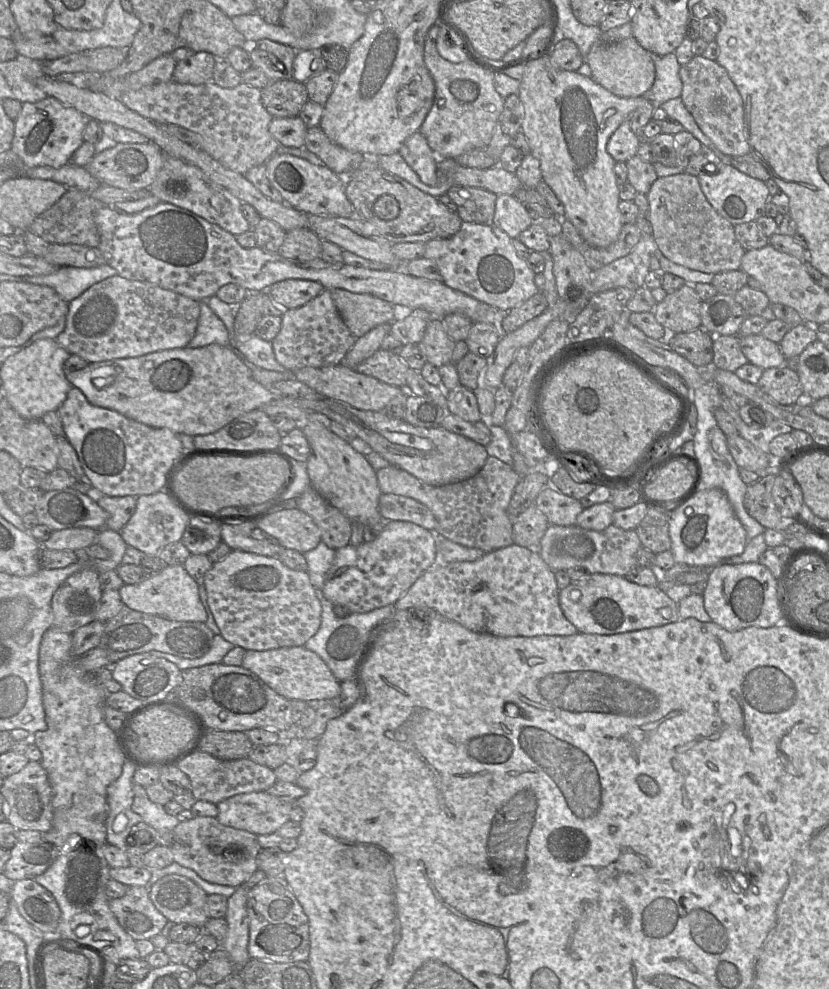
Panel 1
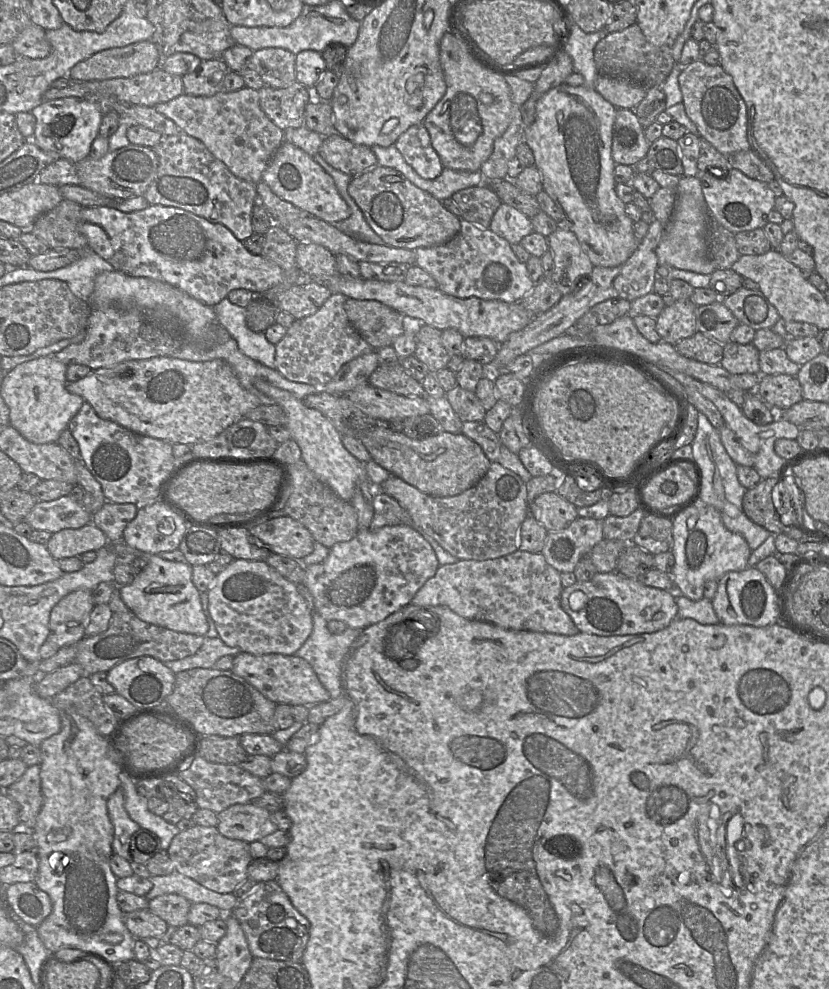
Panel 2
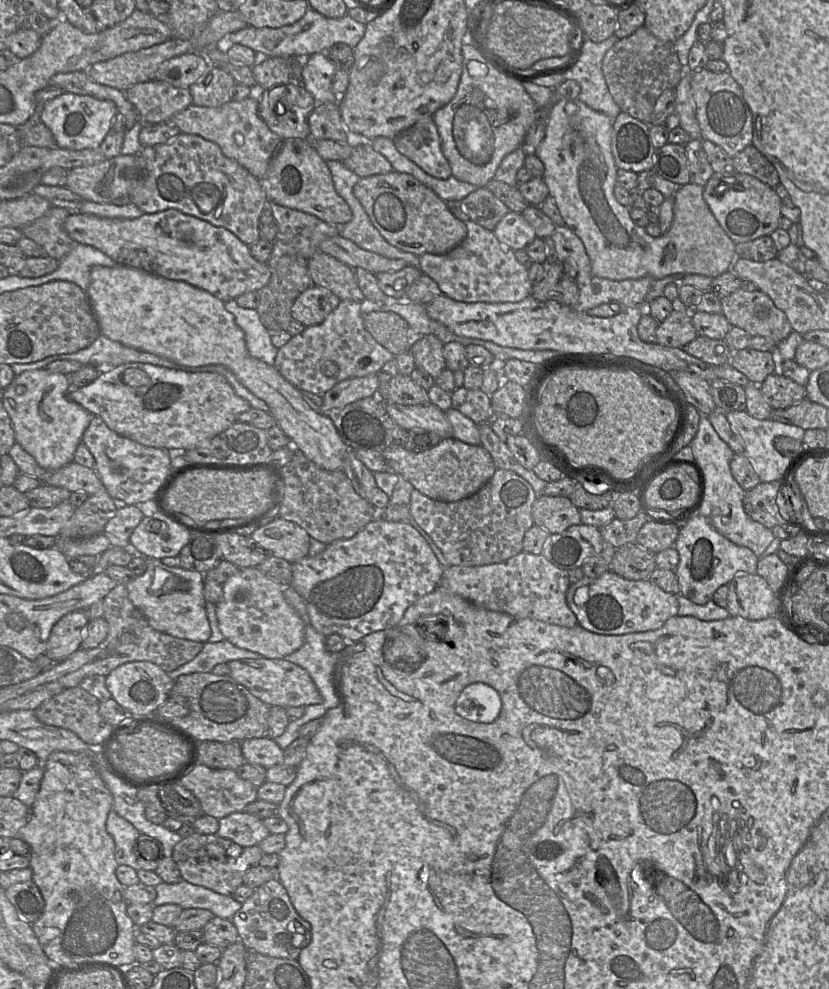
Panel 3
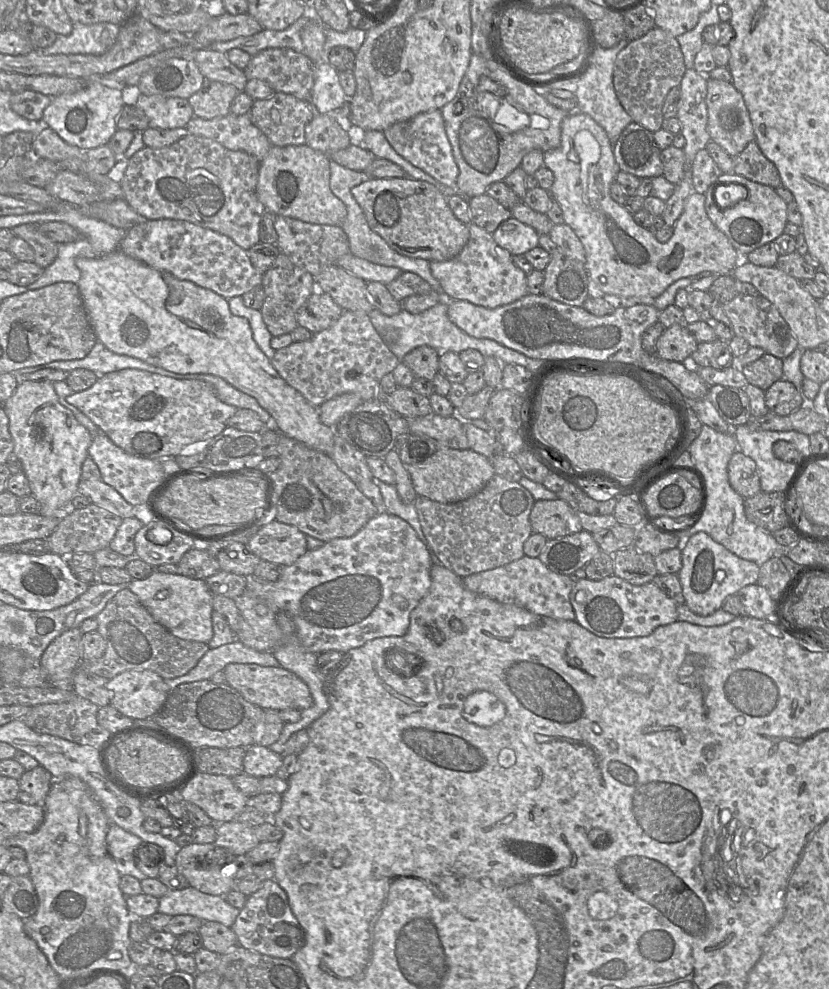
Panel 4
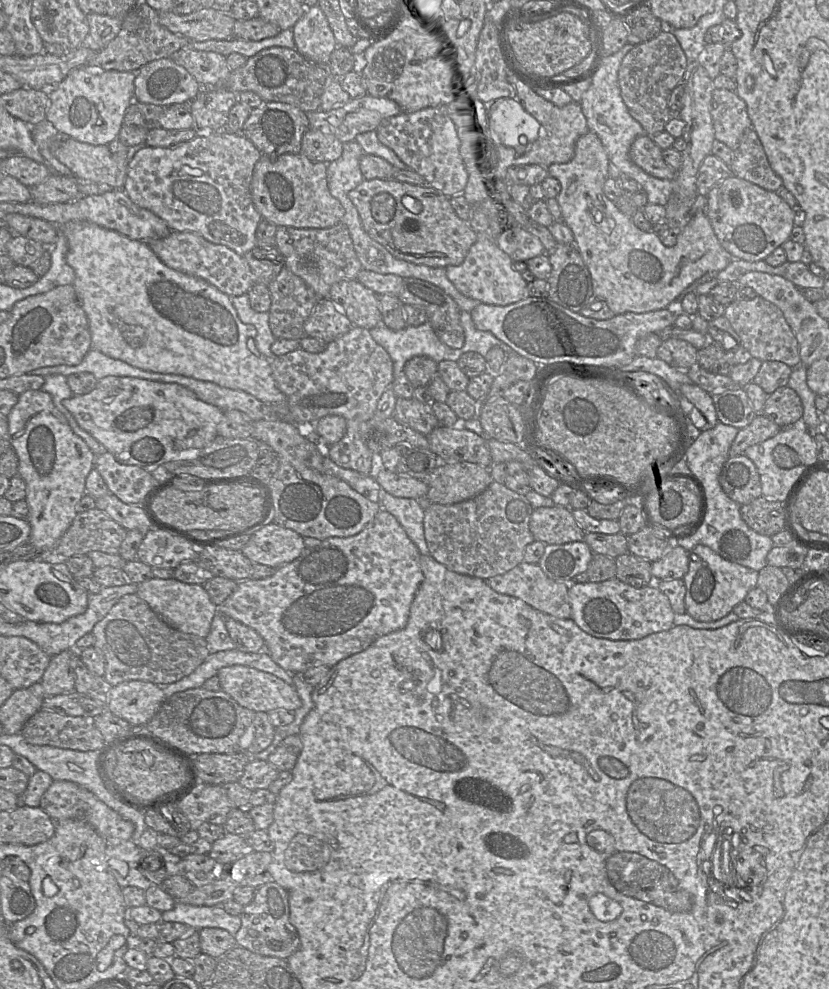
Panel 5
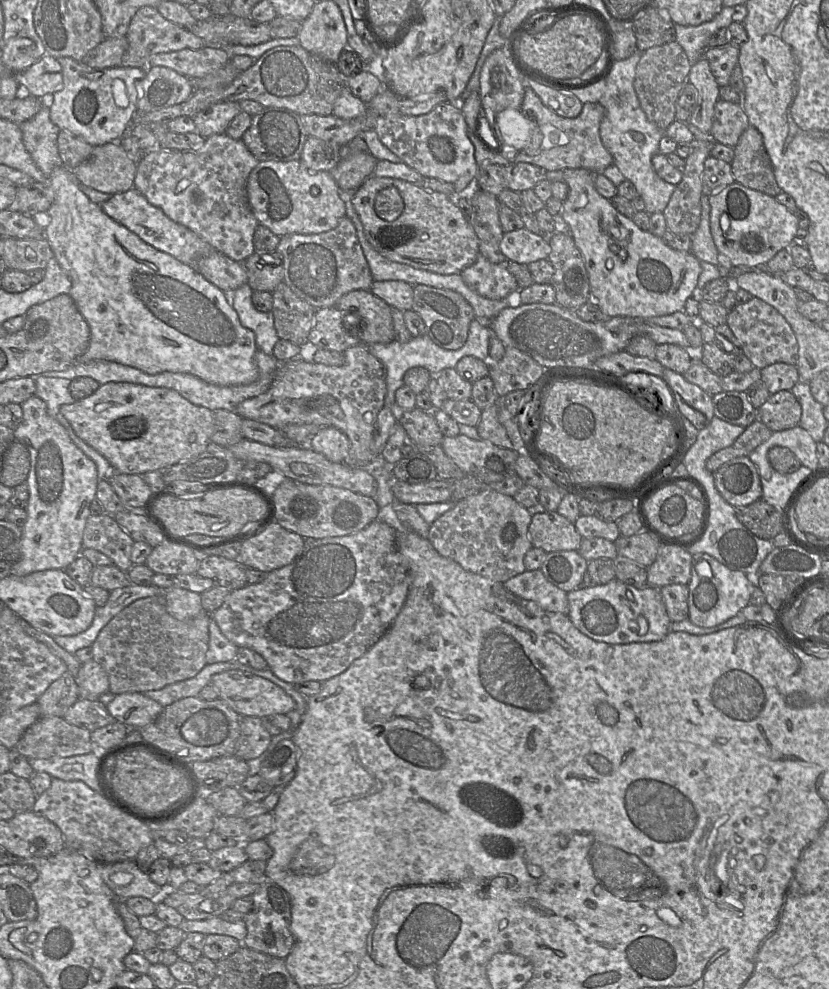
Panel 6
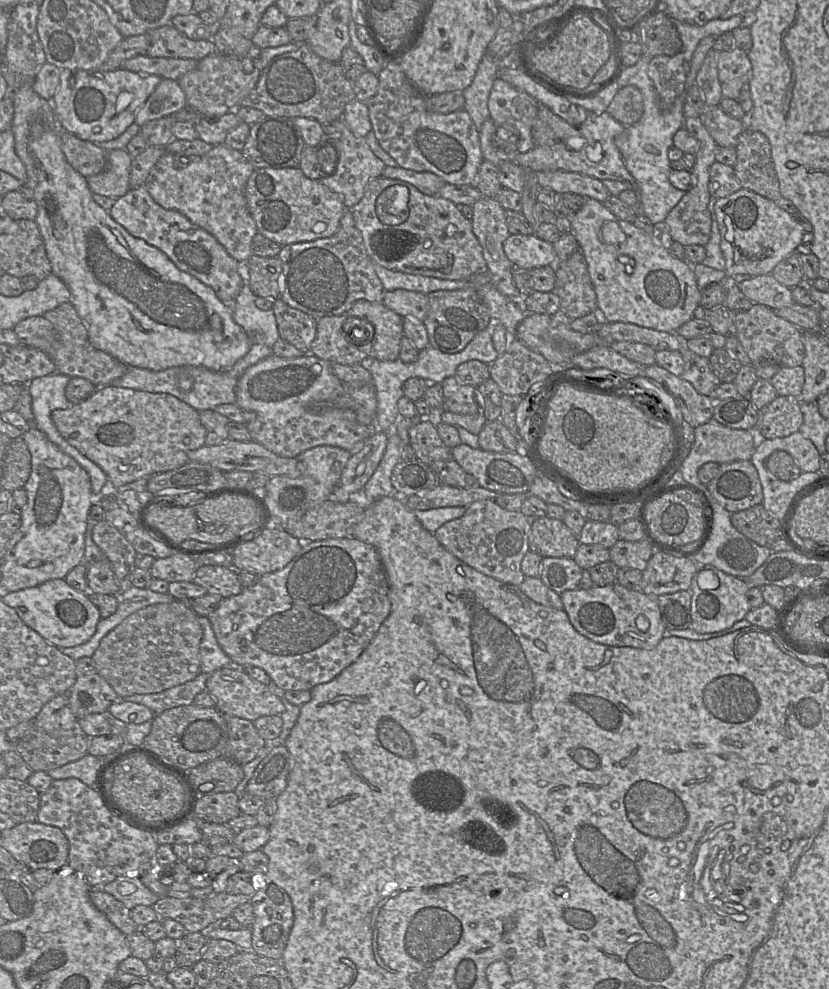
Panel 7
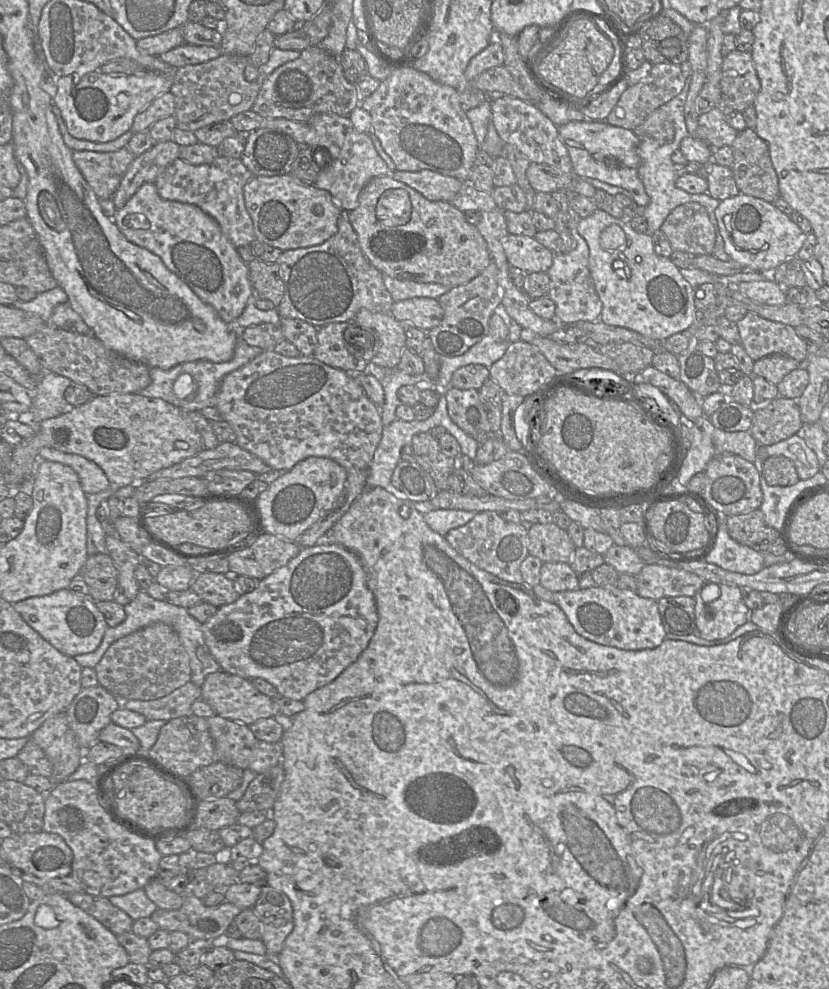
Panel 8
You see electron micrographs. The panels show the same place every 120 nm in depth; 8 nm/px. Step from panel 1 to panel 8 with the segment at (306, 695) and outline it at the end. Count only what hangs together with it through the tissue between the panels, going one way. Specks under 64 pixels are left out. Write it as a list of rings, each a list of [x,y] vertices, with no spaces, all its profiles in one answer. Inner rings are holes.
[[[222,670],[211,673],[205,678],[201,686],[201,693],[201,698],[213,707],[217,715],[247,726],[254,724],[259,719],[274,717],[279,713],[277,700],[257,690],[251,680]]]

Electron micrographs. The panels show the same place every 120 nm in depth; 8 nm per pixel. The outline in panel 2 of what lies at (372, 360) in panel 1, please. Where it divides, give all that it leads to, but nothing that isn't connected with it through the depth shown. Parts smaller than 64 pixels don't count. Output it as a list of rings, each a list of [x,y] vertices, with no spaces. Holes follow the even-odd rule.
[[[380,364],[370,375],[368,383],[373,387],[406,397],[424,397],[424,389],[401,365]]]

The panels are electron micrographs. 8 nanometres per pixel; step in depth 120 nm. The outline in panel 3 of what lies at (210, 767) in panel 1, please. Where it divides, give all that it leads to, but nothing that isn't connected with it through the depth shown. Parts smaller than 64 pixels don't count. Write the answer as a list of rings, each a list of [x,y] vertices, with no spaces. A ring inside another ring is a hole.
[[[198,763],[190,773],[182,778],[180,783],[200,801],[204,814],[217,819],[234,812],[244,811],[248,804],[257,800],[258,788],[241,778],[234,769],[210,768]]]

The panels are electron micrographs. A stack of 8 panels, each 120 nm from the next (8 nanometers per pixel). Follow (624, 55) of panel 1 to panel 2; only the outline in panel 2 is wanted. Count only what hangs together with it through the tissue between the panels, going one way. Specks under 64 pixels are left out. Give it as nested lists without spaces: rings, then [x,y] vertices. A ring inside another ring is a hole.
[[[600,75],[594,89],[617,109],[633,109],[644,99],[647,88],[622,77]]]

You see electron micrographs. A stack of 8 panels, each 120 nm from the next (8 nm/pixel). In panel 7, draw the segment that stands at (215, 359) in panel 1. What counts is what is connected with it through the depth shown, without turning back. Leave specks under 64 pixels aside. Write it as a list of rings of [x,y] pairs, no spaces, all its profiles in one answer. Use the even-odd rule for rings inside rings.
[[[118,386],[98,387],[95,392],[84,401],[73,404],[72,407],[67,409],[54,410],[52,412],[51,418],[60,435],[70,445],[75,447],[88,459],[96,463],[105,472],[108,477],[108,488],[111,488],[111,490],[114,492],[126,484],[129,484],[140,478],[151,477],[154,474],[173,470],[186,464],[189,461],[188,452],[199,449],[205,445],[206,441],[206,429],[200,421],[199,412],[187,403],[168,393],[152,393]]]

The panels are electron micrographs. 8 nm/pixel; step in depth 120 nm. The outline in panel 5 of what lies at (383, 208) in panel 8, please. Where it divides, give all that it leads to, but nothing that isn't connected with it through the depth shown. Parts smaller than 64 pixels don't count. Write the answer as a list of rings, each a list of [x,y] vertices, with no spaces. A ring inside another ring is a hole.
[[[365,179],[349,197],[368,235],[398,259],[435,268],[457,266],[477,240],[477,233],[458,217],[450,198],[429,185]]]

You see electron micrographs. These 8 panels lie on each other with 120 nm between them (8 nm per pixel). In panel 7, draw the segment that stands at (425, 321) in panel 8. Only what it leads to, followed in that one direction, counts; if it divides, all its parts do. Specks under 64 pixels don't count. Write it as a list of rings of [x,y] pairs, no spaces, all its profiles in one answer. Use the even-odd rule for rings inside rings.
[[[405,289],[385,291],[382,303],[403,318],[411,317],[421,322],[424,321],[429,310],[426,294]]]

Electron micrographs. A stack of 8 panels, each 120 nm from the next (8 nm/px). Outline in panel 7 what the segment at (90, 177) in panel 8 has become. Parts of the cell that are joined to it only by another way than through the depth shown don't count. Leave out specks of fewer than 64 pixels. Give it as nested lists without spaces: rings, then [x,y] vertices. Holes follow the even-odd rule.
[[[67,131],[60,134],[60,141],[69,164],[84,177],[99,174],[106,168],[109,151]]]

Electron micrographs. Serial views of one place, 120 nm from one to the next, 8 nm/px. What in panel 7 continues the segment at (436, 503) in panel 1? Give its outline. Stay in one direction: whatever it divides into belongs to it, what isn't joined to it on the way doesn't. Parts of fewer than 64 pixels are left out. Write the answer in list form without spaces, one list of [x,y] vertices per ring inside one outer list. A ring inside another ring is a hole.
[[[481,500],[466,507],[463,516],[440,526],[433,534],[440,544],[459,560],[498,581],[519,586],[525,579],[521,561],[530,551],[531,520],[521,511],[507,511],[493,500]]]

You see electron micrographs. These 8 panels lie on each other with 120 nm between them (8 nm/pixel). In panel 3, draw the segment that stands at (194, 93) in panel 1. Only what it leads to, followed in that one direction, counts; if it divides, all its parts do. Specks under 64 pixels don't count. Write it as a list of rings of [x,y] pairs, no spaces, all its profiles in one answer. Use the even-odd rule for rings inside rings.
[[[250,96],[244,100],[231,100],[219,107],[203,107],[195,104],[177,113],[172,119],[182,133],[199,135],[216,143],[223,154],[236,160],[252,175],[262,179],[269,163],[283,139],[272,132],[258,114],[259,98]]]

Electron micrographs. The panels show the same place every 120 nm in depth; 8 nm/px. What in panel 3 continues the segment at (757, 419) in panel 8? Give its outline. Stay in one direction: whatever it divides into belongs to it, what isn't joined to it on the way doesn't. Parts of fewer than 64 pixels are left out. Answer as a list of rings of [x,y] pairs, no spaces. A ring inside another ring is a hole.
[[[779,372],[769,375],[759,387],[772,410],[789,408],[806,398],[805,386]]]

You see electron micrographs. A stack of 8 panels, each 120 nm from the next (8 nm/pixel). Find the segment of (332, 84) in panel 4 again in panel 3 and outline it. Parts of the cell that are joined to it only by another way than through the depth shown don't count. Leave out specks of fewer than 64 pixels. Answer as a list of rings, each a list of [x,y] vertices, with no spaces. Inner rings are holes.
[[[315,53],[304,59],[302,85],[312,94],[317,104],[338,104],[332,89],[332,79],[337,68],[323,53]]]

